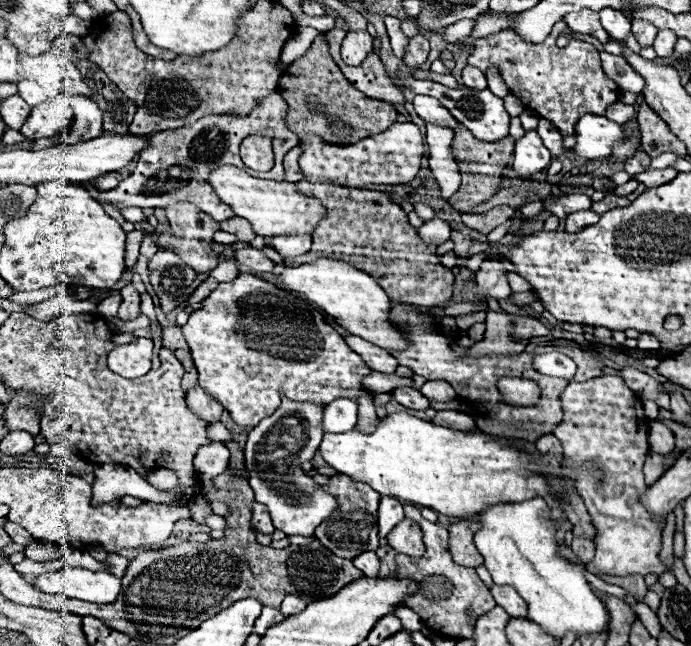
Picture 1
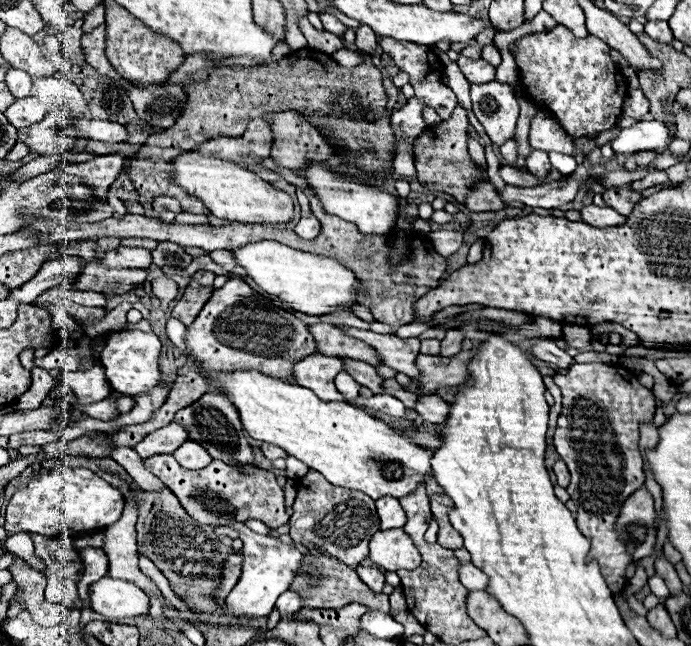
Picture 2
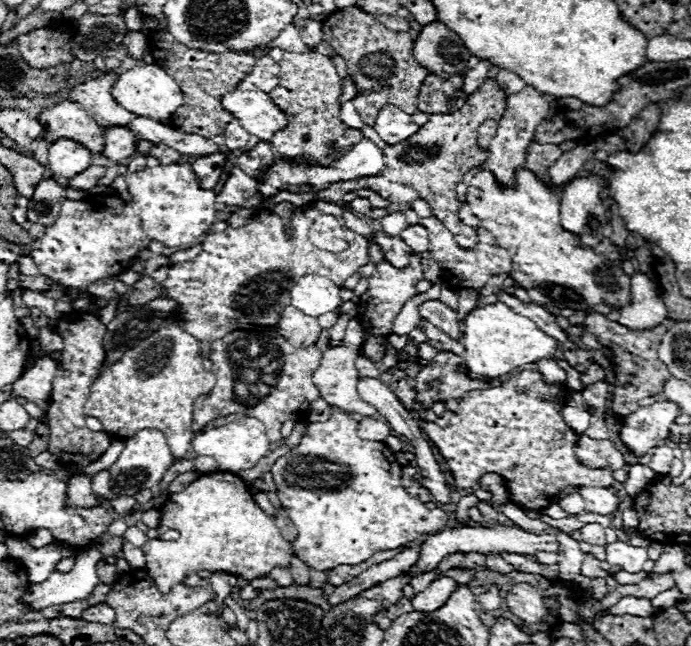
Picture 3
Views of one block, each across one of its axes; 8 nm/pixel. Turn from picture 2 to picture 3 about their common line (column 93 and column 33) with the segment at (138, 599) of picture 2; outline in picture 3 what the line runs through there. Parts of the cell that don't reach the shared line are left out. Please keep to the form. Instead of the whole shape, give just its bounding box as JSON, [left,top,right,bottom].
[22,546,104,610]

